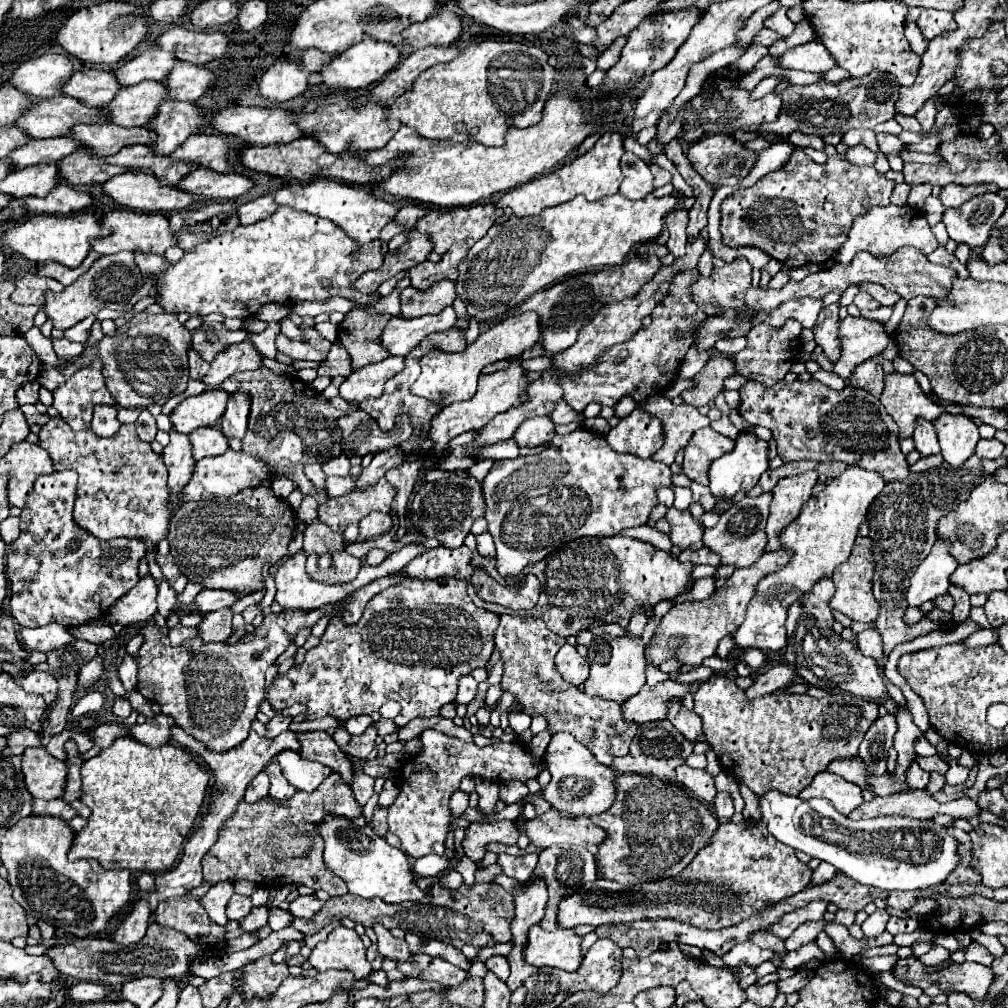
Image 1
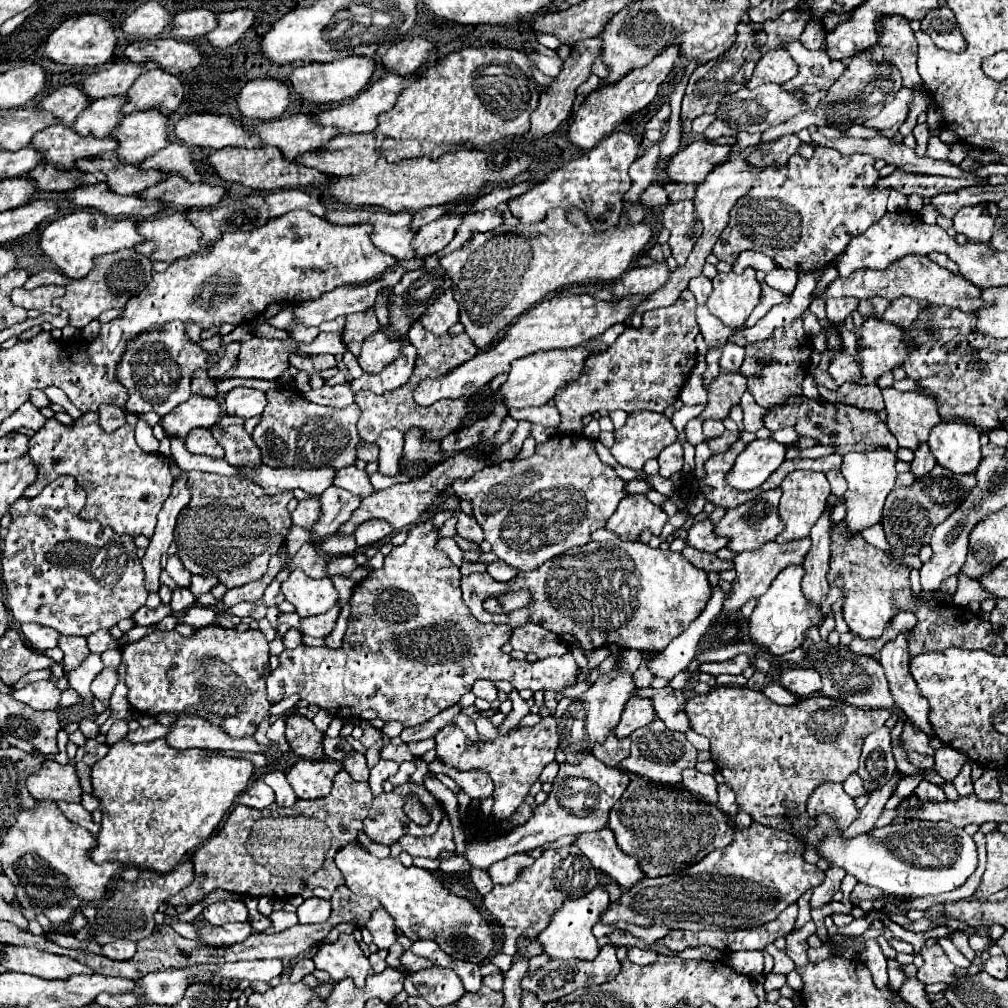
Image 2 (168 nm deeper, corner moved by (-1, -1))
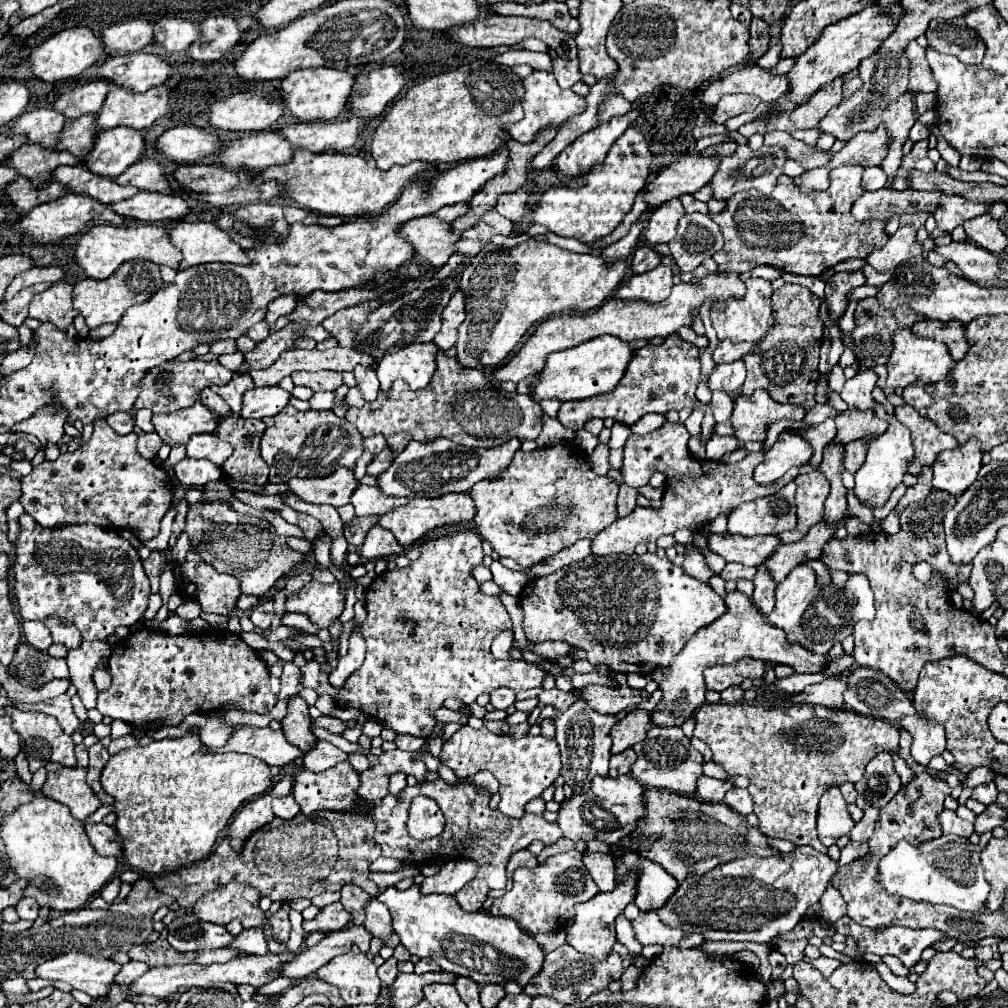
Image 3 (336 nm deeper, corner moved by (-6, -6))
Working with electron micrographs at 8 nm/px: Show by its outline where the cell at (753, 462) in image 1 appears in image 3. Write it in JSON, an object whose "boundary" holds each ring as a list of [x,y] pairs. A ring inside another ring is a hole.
{"boundary":[[[784,430],[776,444],[766,452],[766,460],[754,470],[758,484],[772,484],[792,466],[802,466],[812,458],[812,446],[798,430]]]}

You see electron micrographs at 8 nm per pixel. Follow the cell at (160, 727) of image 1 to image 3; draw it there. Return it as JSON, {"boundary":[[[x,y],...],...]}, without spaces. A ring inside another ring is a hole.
{"boundary":[[[238,726],[226,746],[206,748],[206,750],[250,754],[254,758],[260,758],[268,766],[284,766],[304,756],[296,746],[286,742],[286,736],[280,730],[254,728],[254,726]]]}

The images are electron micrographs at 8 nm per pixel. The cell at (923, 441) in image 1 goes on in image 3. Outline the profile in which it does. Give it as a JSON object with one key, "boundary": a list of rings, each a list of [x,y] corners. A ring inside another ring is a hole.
{"boundary":[[[922,468],[922,474],[918,476],[918,484],[906,490],[906,494],[900,498],[900,502],[898,502],[898,506],[896,506],[894,510],[896,510],[898,514],[902,514],[904,508],[910,506],[912,502],[924,500],[924,498],[930,494],[930,490],[932,490],[930,482],[932,482],[932,468]]]}

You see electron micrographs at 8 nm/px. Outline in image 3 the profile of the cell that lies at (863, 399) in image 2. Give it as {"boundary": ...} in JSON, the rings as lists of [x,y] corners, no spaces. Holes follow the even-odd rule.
{"boundary":[[[846,410],[836,416],[836,438],[844,444],[866,438],[866,436],[876,436],[886,430],[886,422],[874,418],[874,412],[866,410]]]}

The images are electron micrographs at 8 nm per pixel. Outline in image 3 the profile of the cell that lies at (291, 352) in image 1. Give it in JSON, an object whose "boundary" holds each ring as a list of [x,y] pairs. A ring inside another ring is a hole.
{"boundary":[[[332,370],[298,372],[292,374],[292,380],[296,386],[308,386],[314,392],[320,392],[320,390],[336,390],[342,384],[342,374],[334,374]]]}

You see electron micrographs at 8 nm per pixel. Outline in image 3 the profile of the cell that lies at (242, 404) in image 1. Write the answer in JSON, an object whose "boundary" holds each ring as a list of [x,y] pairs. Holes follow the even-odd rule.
{"boundary":[[[280,386],[254,388],[244,394],[242,416],[244,418],[276,416],[278,412],[282,412],[282,408],[288,406],[288,400],[290,400],[290,392],[282,390]]]}

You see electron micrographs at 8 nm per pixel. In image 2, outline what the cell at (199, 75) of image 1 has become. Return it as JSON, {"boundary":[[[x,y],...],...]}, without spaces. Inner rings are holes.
{"boundary":[[[151,69],[143,73],[129,89],[129,101],[123,105],[123,113],[145,111],[145,109],[161,109],[175,111],[185,95],[185,85],[177,75],[171,75],[163,69]]]}

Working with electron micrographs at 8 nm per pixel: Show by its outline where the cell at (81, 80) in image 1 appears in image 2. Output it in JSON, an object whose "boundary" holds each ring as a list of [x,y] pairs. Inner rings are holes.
{"boundary":[[[63,85],[41,101],[41,109],[51,111],[63,125],[69,127],[89,103],[89,95],[79,85]]]}

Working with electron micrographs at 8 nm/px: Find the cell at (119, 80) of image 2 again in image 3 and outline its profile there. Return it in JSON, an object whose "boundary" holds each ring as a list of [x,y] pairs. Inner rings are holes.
{"boundary":[[[94,80],[88,82],[80,88],[74,88],[72,92],[62,94],[52,108],[56,112],[60,112],[66,120],[76,120],[84,114],[96,114],[102,106],[102,102],[106,100],[108,90],[112,88],[112,84],[104,82],[104,80]]]}

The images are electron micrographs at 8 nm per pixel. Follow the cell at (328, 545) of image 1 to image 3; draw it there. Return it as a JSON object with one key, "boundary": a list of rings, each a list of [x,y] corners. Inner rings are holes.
{"boundary":[[[296,574],[296,576],[288,578],[288,582],[286,582],[286,586],[284,586],[286,598],[290,598],[290,596],[294,596],[298,590],[302,590],[302,586],[304,586],[306,582],[310,582],[310,580],[312,580],[310,574]]]}

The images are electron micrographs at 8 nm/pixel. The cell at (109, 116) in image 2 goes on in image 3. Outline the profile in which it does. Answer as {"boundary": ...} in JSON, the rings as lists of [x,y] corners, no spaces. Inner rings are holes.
{"boundary":[[[86,114],[78,120],[66,122],[66,126],[60,132],[60,140],[54,146],[54,150],[66,150],[76,158],[82,158],[86,150],[90,150],[90,142],[94,142],[94,114]]]}

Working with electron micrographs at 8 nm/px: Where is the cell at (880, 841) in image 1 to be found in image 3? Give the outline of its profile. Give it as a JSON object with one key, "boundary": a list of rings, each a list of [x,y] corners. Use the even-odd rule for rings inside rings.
{"boundary":[[[942,836],[920,844],[918,848],[910,846],[908,842],[900,842],[880,860],[878,870],[878,880],[890,894],[930,904],[940,900],[940,904],[948,904],[972,914],[986,912],[990,884],[986,882],[980,864],[980,848],[970,844],[966,838]]]}

